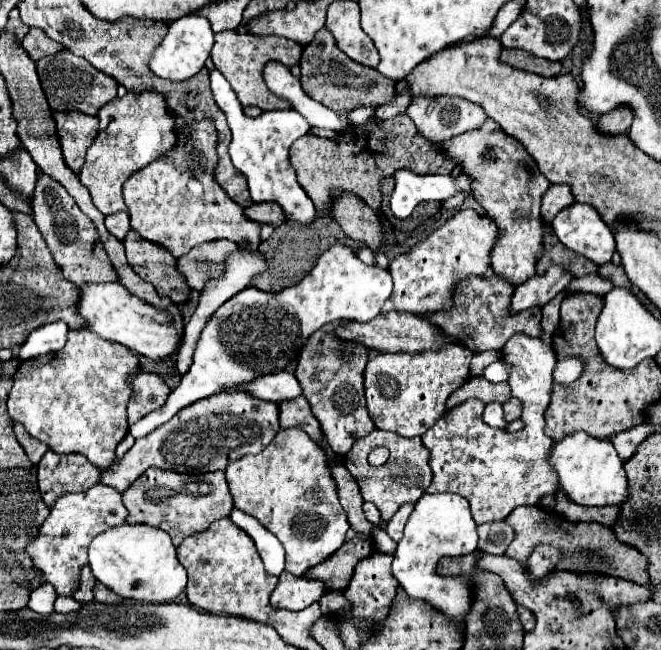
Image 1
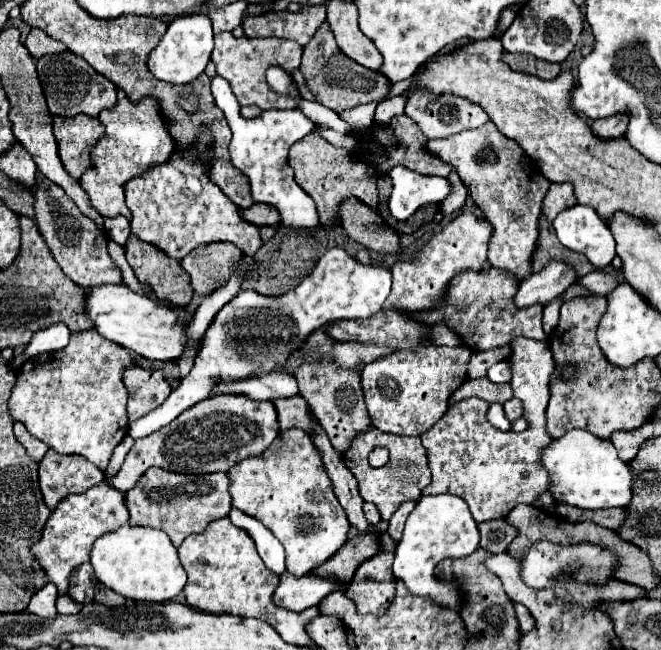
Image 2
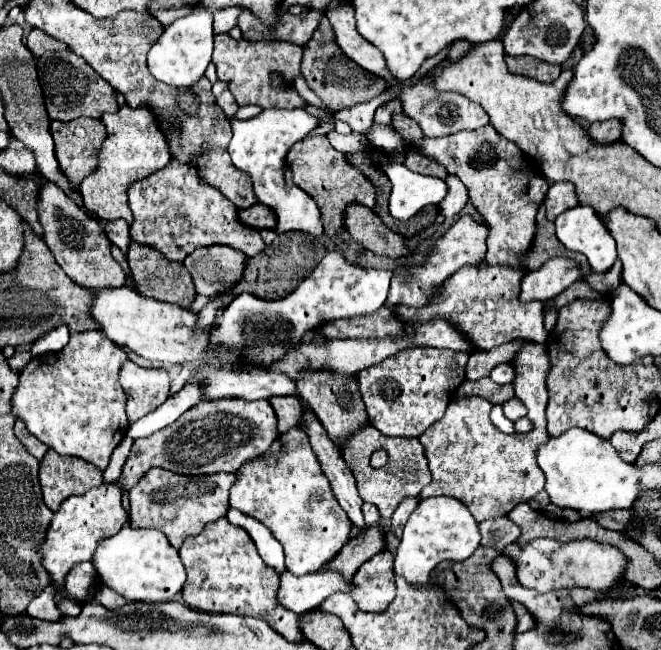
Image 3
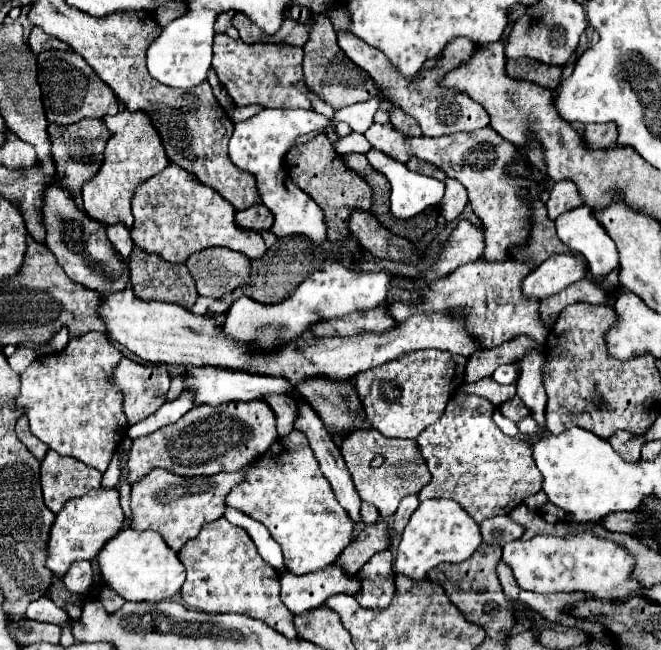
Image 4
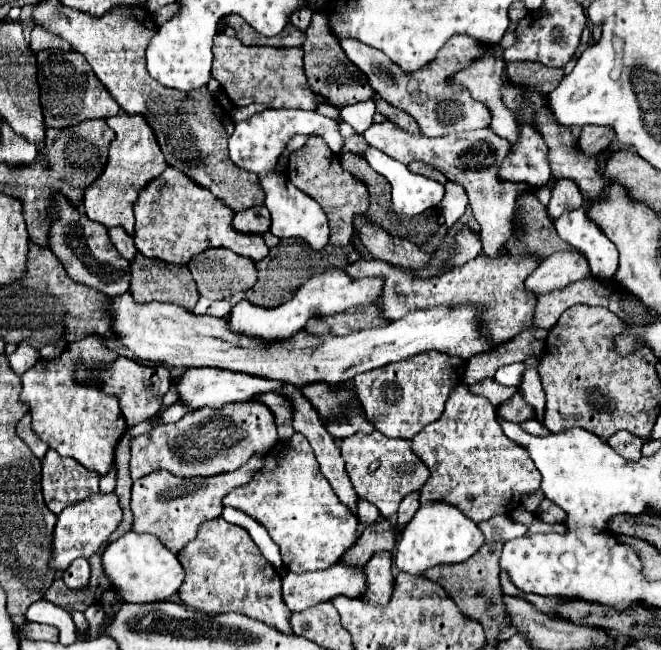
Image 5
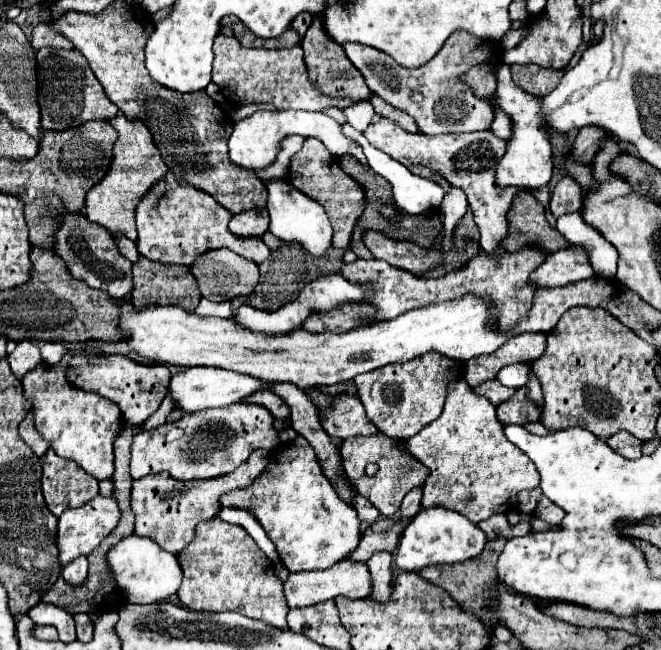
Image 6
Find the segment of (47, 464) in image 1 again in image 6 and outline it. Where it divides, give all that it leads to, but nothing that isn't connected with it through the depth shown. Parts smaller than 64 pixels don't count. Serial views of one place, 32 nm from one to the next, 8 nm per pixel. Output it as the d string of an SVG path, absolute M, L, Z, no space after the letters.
M50 448L44 456L42 492L50 512L60 518L66 508L88 504L98 494L98 480L88 476L76 462L60 458Z

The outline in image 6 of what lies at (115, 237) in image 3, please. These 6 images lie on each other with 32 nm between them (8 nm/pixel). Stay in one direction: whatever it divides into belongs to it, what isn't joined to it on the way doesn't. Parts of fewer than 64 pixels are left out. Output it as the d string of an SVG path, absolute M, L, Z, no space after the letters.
M116 240L116 244L118 244L120 252L122 252L130 262L138 262L140 254L138 254L136 244L132 244L132 240Z

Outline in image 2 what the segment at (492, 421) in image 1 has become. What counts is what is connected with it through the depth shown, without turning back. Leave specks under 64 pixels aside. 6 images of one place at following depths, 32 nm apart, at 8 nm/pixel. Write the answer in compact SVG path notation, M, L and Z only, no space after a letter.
M492 404L490 406L490 410L488 410L488 422L492 424L492 426L496 426L498 430L502 430L502 432L510 432L512 430L512 424L510 424L510 420L504 416L504 412L502 412L502 404Z

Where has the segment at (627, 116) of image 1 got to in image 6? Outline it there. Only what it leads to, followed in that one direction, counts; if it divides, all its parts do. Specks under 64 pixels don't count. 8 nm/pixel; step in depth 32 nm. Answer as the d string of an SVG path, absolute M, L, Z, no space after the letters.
M584 126L584 128L580 128L576 140L570 146L572 158L576 162L580 162L580 164L590 164L590 160L596 154L596 150L600 148L600 142L602 142L604 136L606 136L606 130L602 130L598 126Z

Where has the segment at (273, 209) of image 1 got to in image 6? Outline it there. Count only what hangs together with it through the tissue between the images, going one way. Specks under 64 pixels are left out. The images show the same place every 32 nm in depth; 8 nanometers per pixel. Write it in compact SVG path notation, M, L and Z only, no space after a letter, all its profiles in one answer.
M256 208L232 216L232 220L228 222L228 230L240 238L260 238L268 230L268 222L268 210Z

